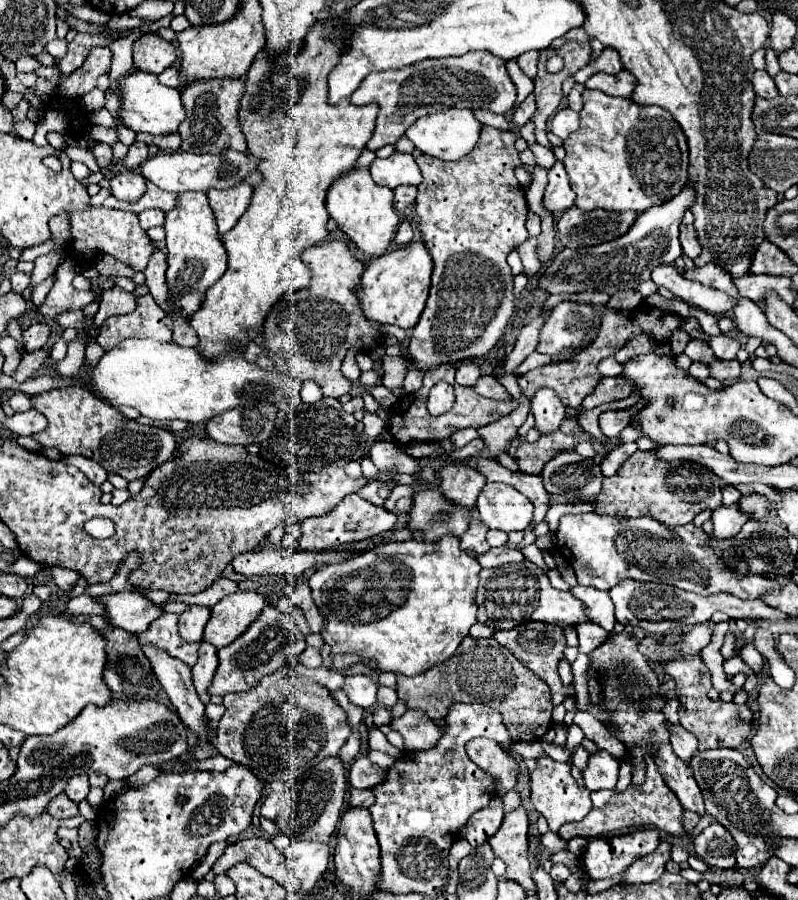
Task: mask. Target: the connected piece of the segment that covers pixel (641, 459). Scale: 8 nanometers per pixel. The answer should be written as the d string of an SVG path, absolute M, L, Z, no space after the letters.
M636 451L626 459L616 475L606 477L602 491L594 499L598 515L612 517L654 517L666 525L686 525L700 511L714 511L722 505L720 479L704 465L696 463L670 463L658 461L650 451Z

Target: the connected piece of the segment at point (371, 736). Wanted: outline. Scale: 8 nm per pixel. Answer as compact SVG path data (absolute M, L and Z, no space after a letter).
M372 725L372 727L368 729L368 743L370 743L370 749L384 751L384 753L392 755L394 759L402 755L402 751L400 751L400 749L396 749L394 745L390 745L390 743L388 743L388 739L380 733L380 727L378 727L378 725Z

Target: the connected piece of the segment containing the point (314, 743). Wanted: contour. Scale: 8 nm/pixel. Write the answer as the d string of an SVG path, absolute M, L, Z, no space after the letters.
M290 665L264 675L258 685L248 691L224 695L224 707L226 713L216 727L216 749L234 763L248 767L264 783L300 777L300 773L312 769L312 765L318 765L324 757L336 757L352 733L346 725L346 713L334 701L332 693L316 681L296 675L294 667Z

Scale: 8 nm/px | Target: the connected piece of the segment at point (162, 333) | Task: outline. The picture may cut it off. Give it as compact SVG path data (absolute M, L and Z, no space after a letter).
M142 295L136 299L136 309L128 315L118 315L106 319L96 341L109 351L122 339L138 337L138 339L156 339L156 341L172 341L172 329L168 327L168 315L156 305L152 295Z

